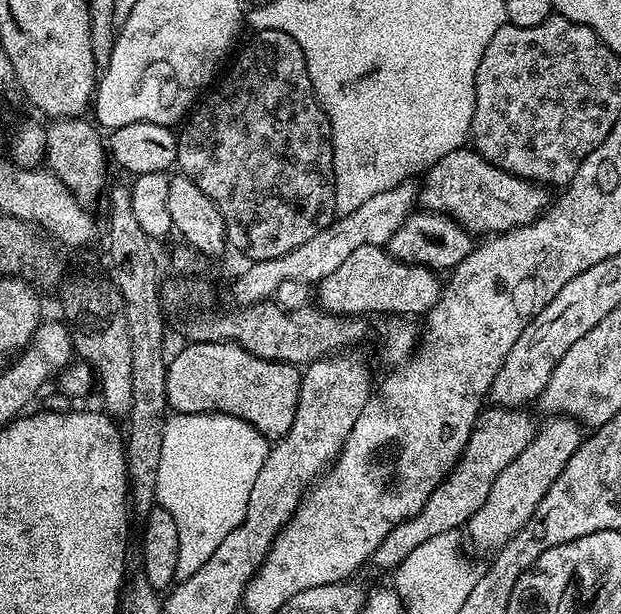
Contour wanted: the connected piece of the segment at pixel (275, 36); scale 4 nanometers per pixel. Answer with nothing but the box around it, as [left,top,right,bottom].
[176,31,337,261]

